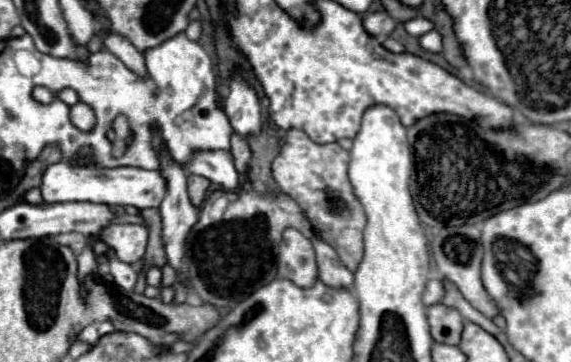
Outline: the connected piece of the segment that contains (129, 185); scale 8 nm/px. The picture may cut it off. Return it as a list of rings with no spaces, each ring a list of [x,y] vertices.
[[[64,161],[50,165],[42,177],[42,197],[46,203],[68,203],[68,201],[90,201],[90,203],[106,203],[106,205],[134,205],[136,209],[160,207],[166,193],[166,179],[160,171],[132,169],[132,167],[116,167],[104,169],[96,165],[88,167],[72,167]]]

